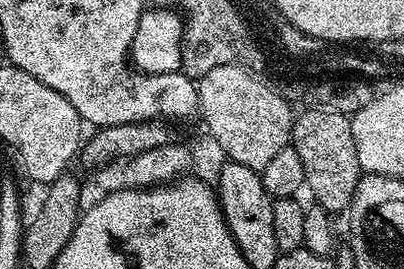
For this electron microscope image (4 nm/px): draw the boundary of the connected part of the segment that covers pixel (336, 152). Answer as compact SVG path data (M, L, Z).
M306 108L292 122L292 144L304 163L306 186L315 194L317 205L334 214L349 211L350 201L364 171L356 156L356 140L352 136L352 121L347 115L321 108Z

